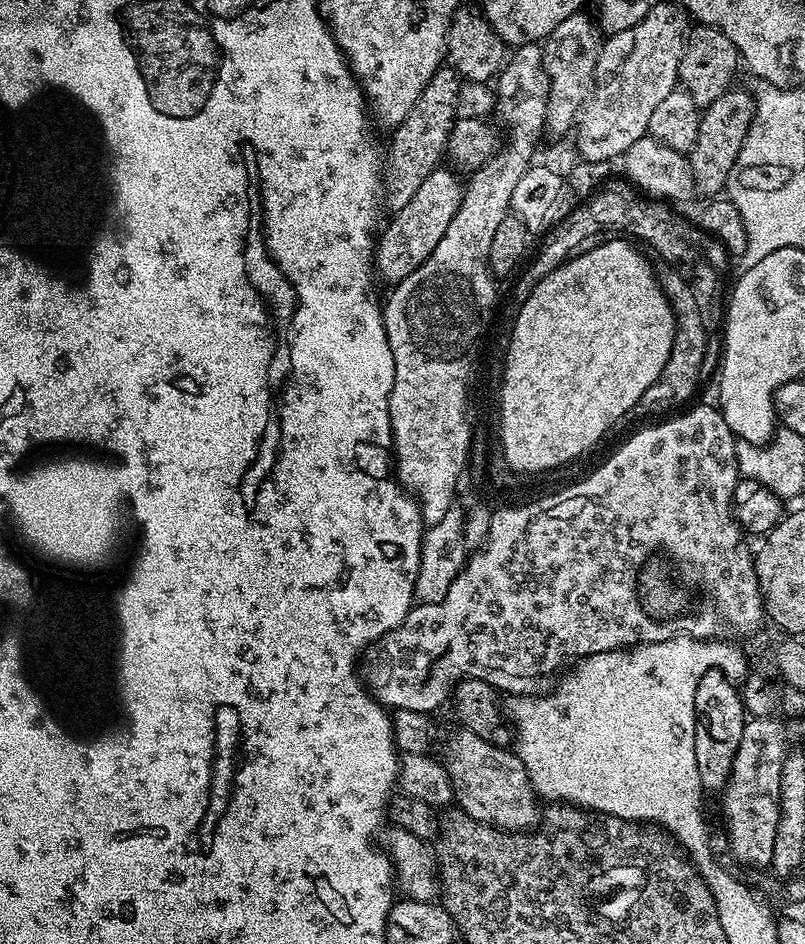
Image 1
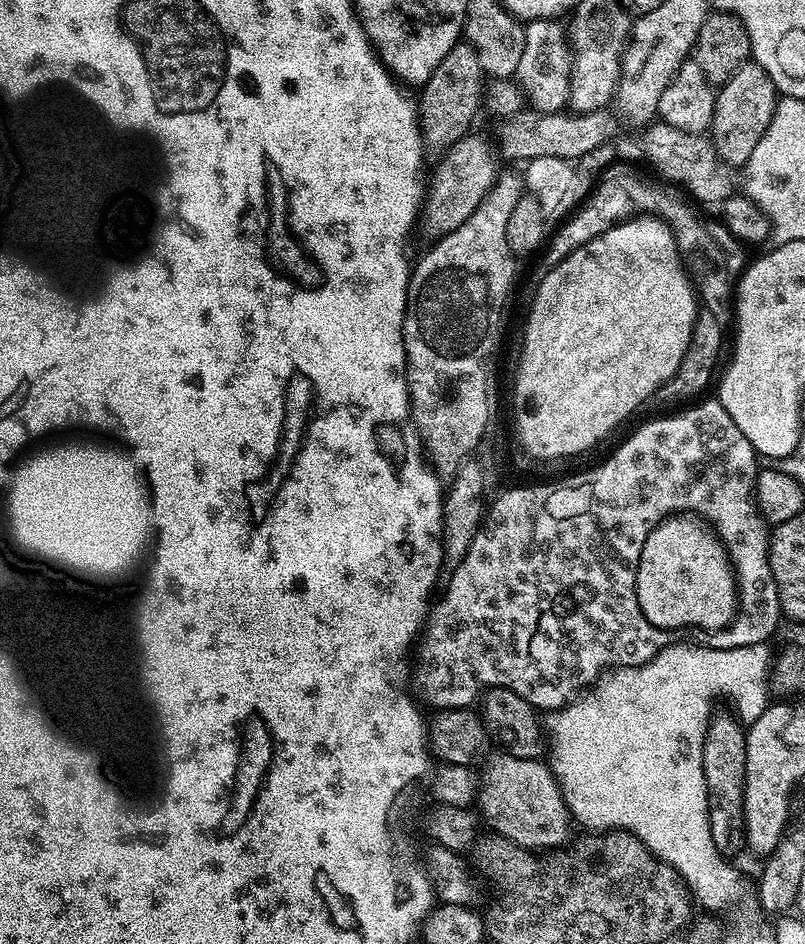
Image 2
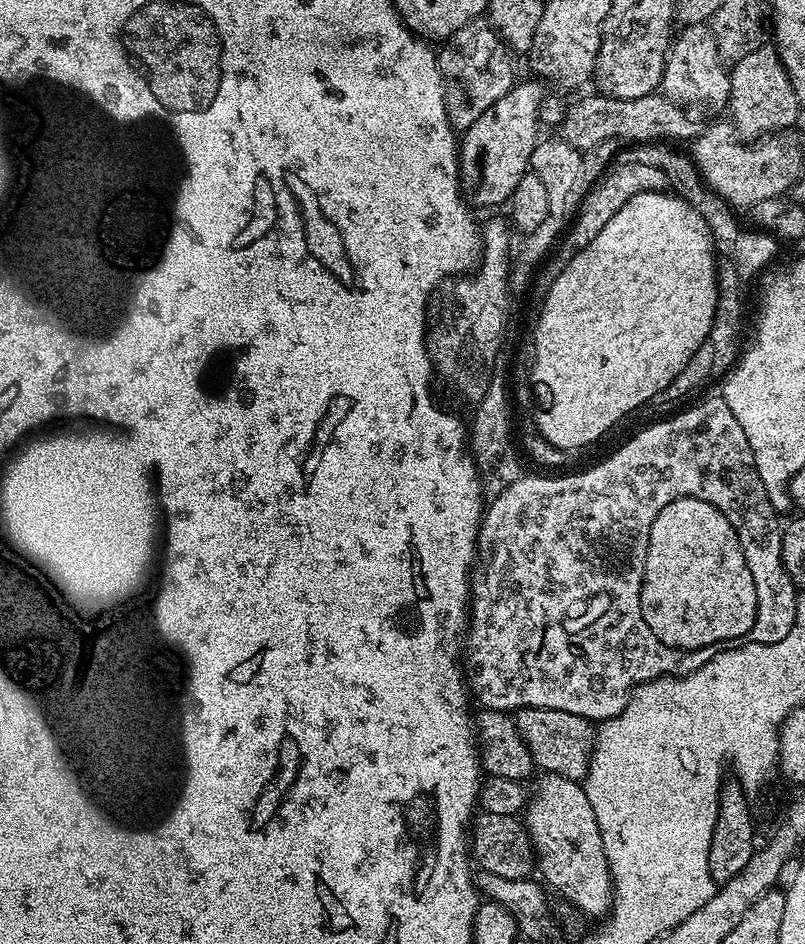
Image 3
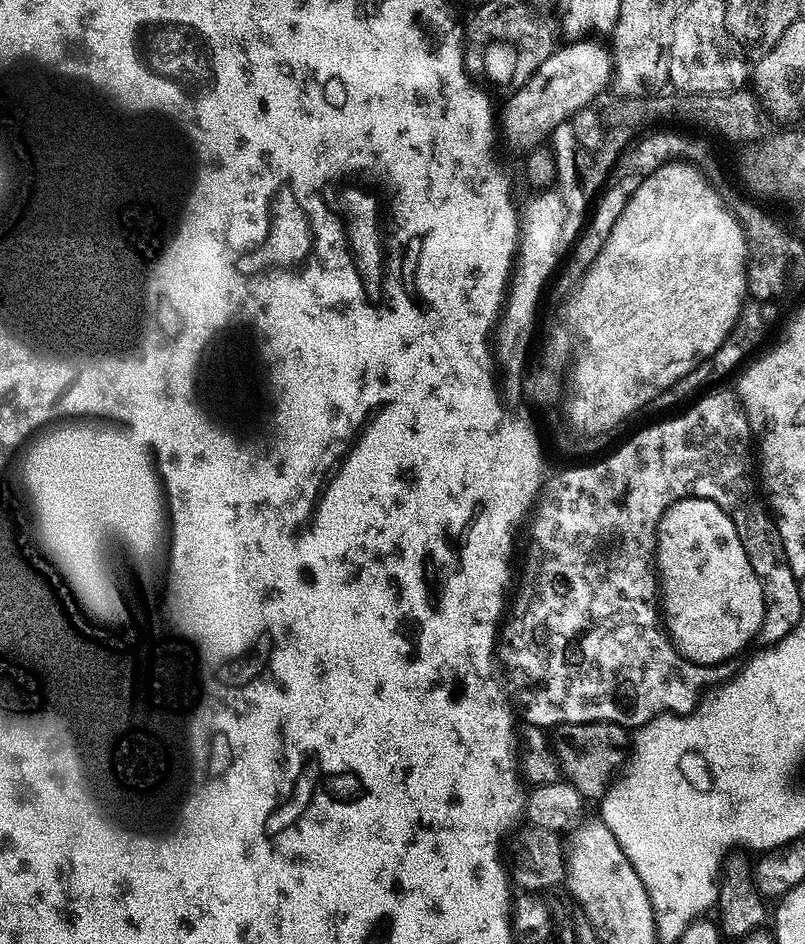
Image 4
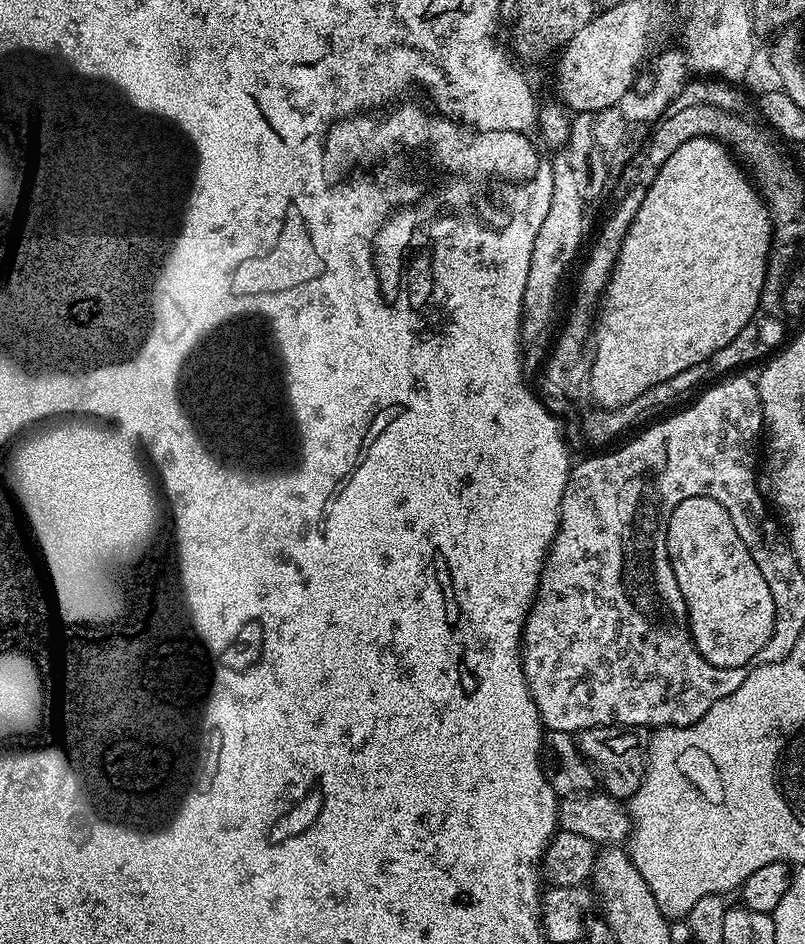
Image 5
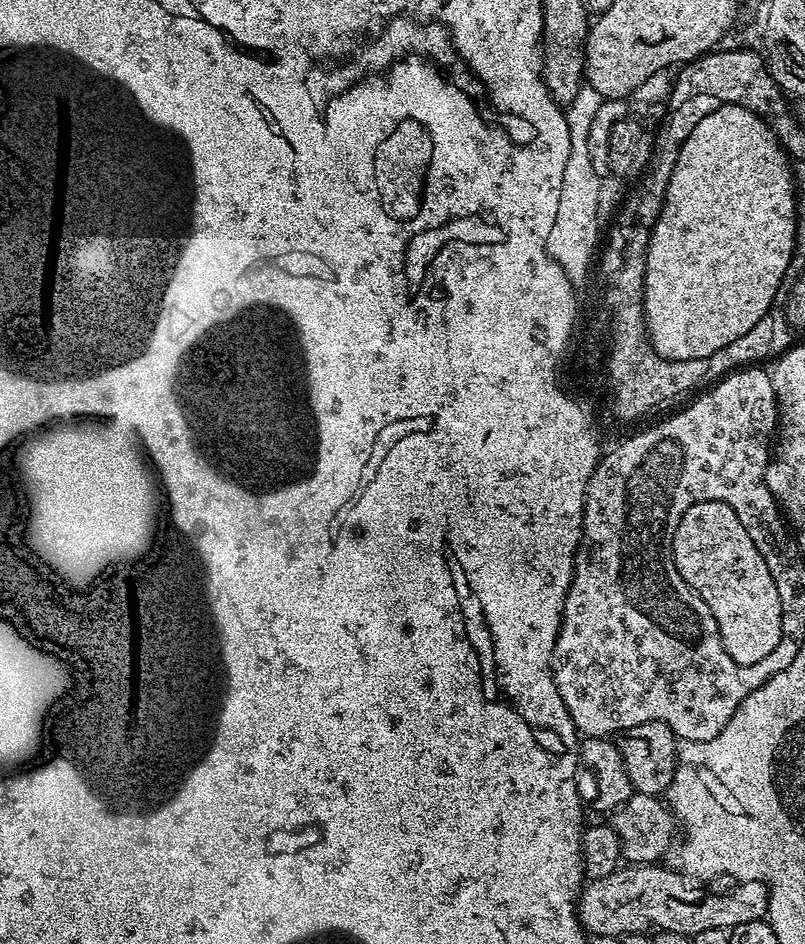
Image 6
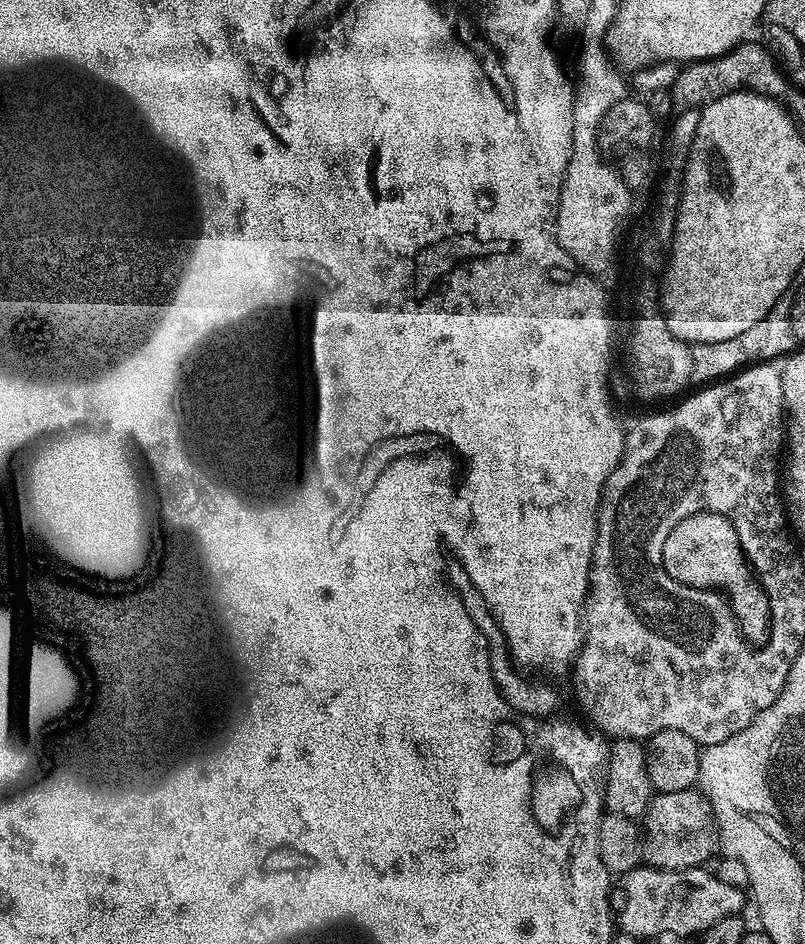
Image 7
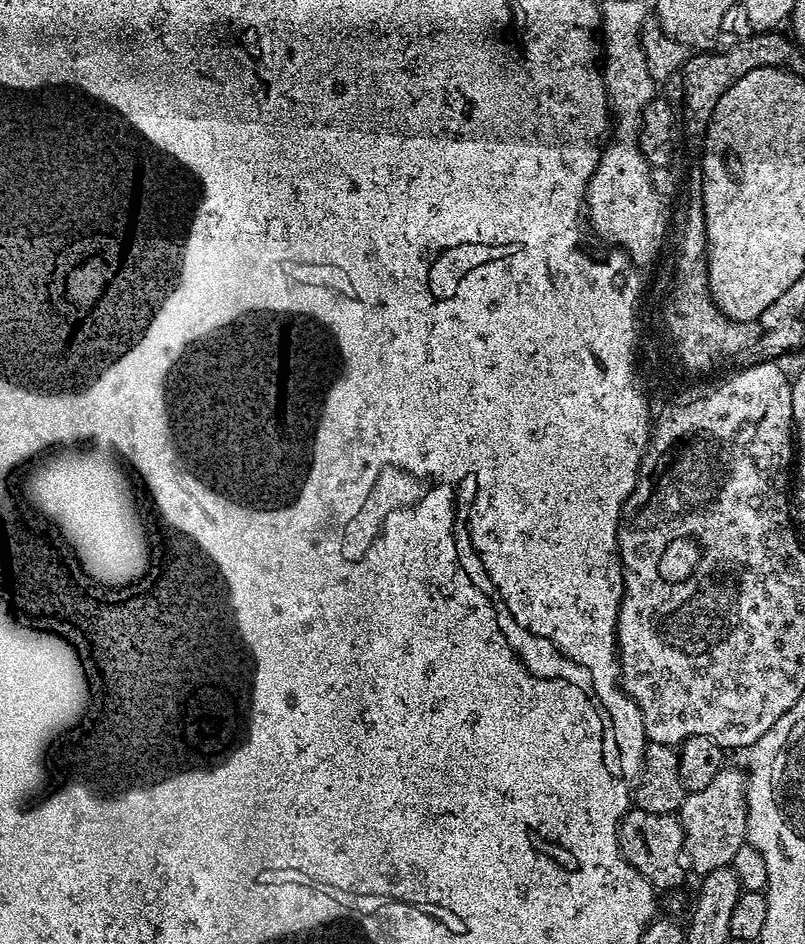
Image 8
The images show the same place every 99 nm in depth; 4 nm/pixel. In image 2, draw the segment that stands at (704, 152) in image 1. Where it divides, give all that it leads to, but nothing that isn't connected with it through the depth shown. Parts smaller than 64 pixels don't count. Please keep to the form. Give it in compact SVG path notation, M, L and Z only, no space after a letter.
M754 62L738 66L734 74L726 83L719 85L716 92L716 109L710 129L710 139L716 152L726 163L733 166L743 166L754 154L754 146L766 134L766 126L770 126L770 120L774 118L774 112L778 103L778 93L774 82Z

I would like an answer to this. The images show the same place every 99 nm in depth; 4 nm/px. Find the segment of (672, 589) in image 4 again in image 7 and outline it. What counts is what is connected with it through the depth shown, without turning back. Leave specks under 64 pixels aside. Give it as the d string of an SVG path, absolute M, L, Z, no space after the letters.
M699 512L683 519L666 538L663 568L683 585L726 593L729 607L744 638L752 644L762 644L767 639L772 616L769 598L744 555L737 532L727 516L717 512Z

